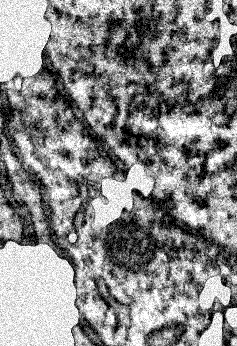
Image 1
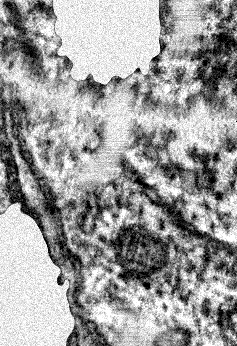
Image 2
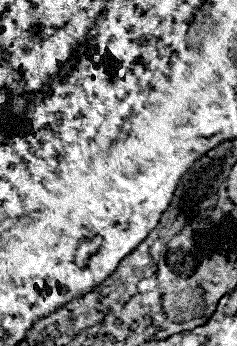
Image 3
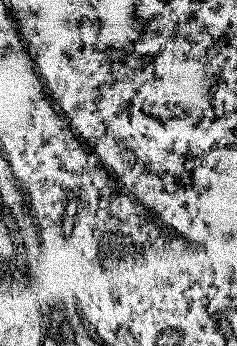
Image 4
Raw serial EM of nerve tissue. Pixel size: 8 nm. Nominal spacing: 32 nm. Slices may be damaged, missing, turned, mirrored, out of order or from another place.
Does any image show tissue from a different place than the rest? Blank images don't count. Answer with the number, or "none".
3

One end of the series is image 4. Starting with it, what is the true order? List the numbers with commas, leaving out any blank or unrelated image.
4, 2, 1

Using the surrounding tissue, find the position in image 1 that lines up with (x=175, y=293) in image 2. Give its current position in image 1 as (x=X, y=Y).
(x=165, y=290)

